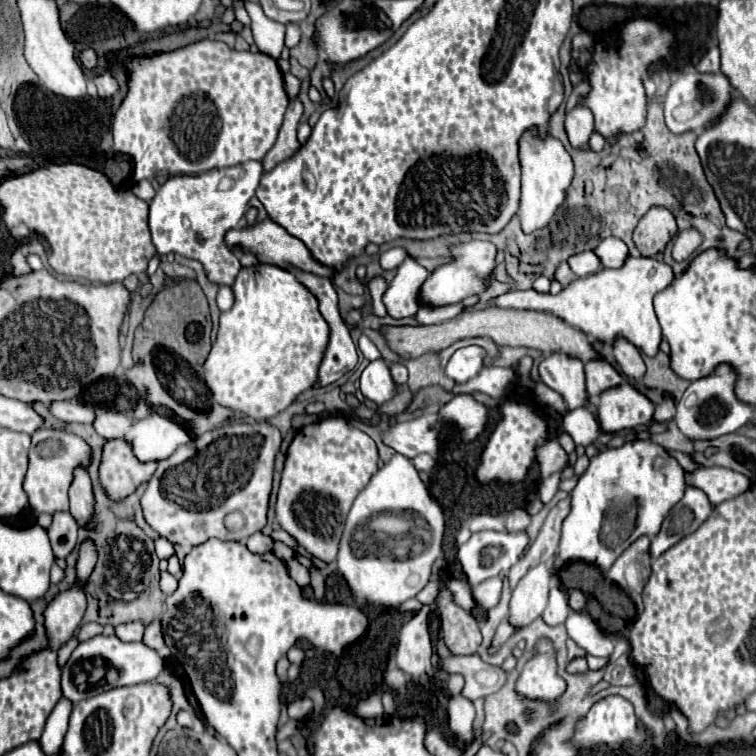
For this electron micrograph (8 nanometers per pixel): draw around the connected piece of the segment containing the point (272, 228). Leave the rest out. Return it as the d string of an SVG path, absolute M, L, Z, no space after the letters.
M269 218L263 220L263 222L255 222L253 226L229 230L225 234L225 244L227 244L227 248L239 246L243 252L255 254L257 260L265 262L265 264L275 264L275 266L281 266L281 268L291 266L291 268L297 268L297 270L303 270L303 272L311 272L311 274L317 274L317 276L333 278L331 276L331 268L323 268L323 264L315 264L315 260L311 260L311 254L307 252L305 244L301 240L295 240L293 236L289 236L285 228L279 228L279 224L275 224Z

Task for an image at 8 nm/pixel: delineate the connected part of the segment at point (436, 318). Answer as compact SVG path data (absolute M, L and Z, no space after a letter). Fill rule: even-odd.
M451 306L447 308L419 308L417 320L419 324L443 324L451 318Z

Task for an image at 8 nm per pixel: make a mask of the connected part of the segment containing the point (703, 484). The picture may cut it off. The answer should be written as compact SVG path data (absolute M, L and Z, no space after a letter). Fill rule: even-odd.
M721 466L695 468L691 472L685 472L685 482L687 486L703 490L713 506L743 494L751 486L751 480L747 480L747 476Z

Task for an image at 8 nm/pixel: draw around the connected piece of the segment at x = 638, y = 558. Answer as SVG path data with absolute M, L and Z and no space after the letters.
M647 536L637 538L611 566L609 578L617 582L627 594L641 592L643 584L651 574L651 556L649 556L651 540Z

